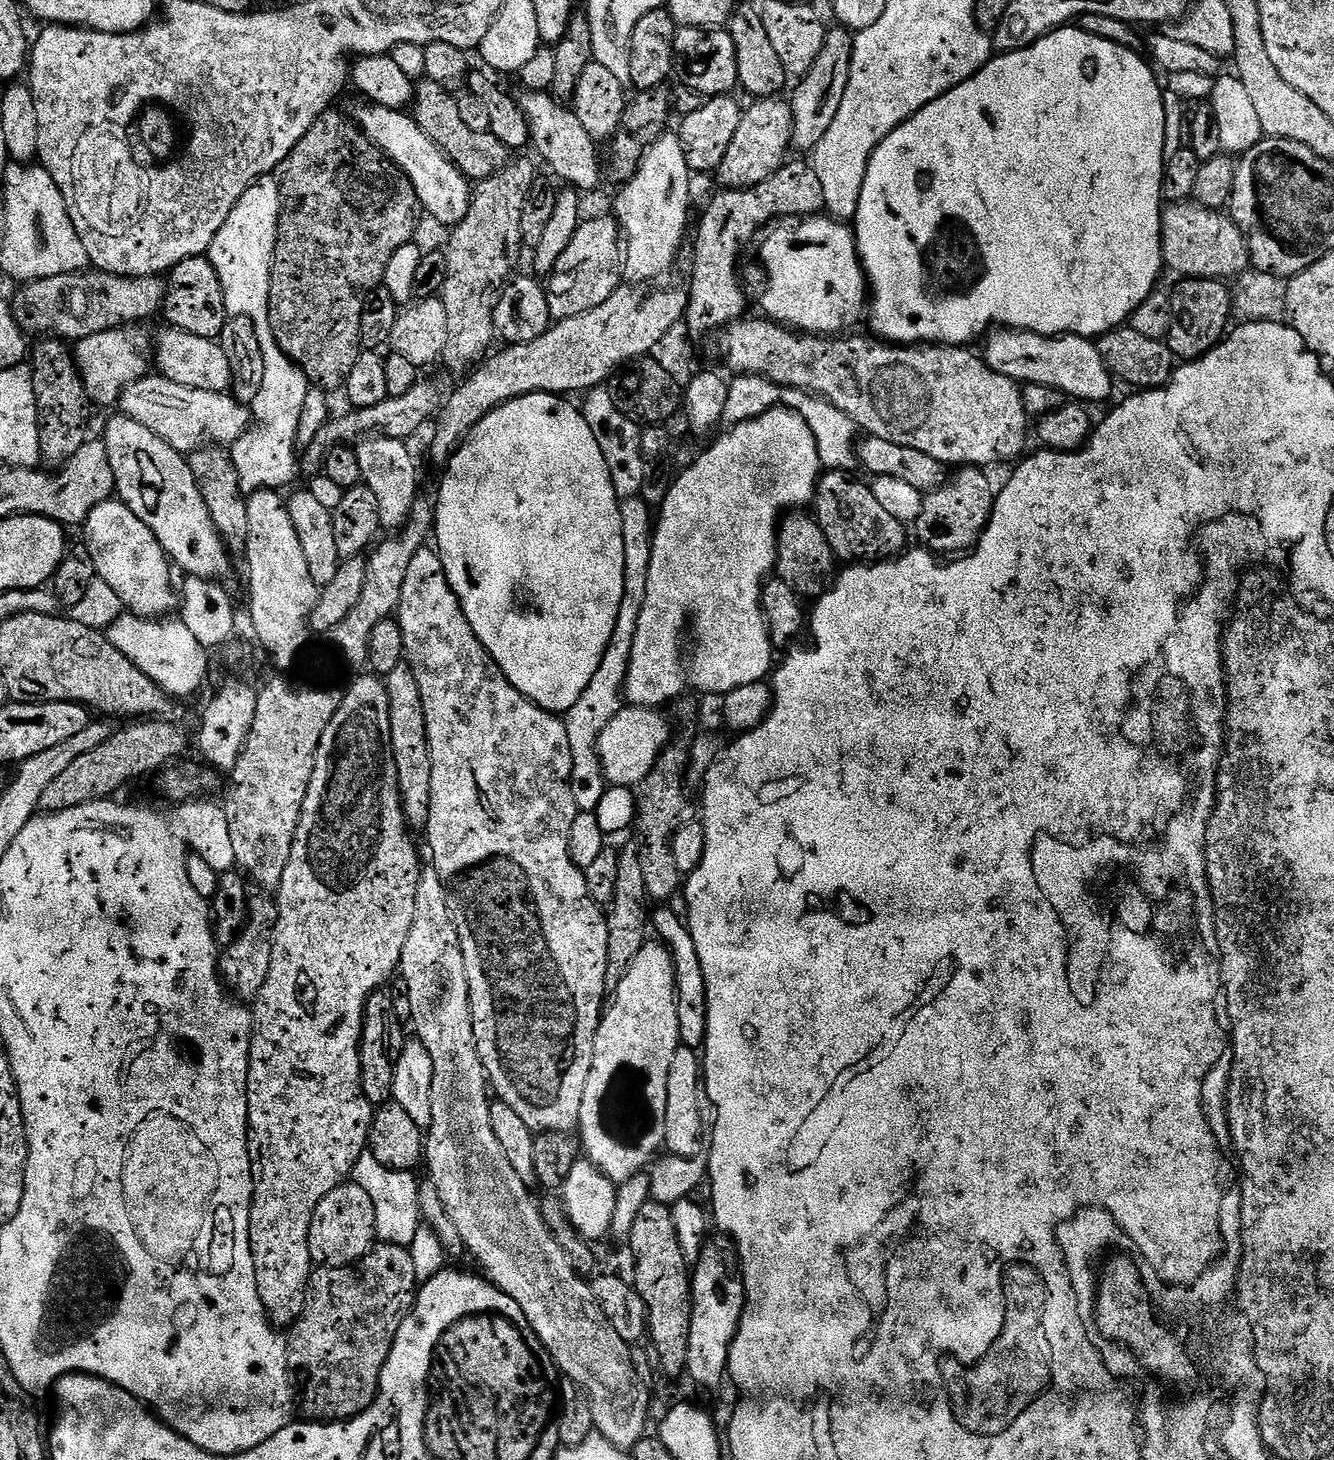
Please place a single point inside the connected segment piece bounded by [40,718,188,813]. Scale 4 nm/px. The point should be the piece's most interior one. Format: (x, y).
(136, 748)

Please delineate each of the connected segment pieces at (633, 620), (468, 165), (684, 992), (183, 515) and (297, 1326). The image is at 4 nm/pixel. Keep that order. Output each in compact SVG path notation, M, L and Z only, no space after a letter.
M635 496L629 500L621 500L620 513L622 514L622 546L626 546L626 566L622 606L618 610L618 622L614 626L614 638L610 638L610 646L606 646L606 654L602 654L602 663L599 664L594 678L590 678L590 686L582 690L582 698L578 698L578 702L574 702L574 706L570 706L570 710L562 716L566 726L566 738L570 738L572 793L577 809L582 812L595 812L598 802L602 802L604 791L610 786L604 779L596 743L602 730L610 726L610 718L614 718L614 714L618 714L626 704L624 683L634 650L634 634L638 630L642 602L646 602L646 578L650 578L654 512L648 508L646 501L640 496Z
M427 78L416 84L414 97L414 119L427 136L434 141L454 162L454 166L469 181L479 182L490 178L510 162L510 150L491 132L470 130L458 110L458 102L453 93L444 91L438 82Z
M660 906L651 913L650 924L658 935L659 943L668 945L670 954L676 963L676 1001L678 1002L678 1026L680 1042L683 1047L699 1049L706 1034L706 978L702 978L702 962L698 962L698 946L690 934L685 917L680 916L672 906Z
M116 414L105 426L102 439L110 454L110 470L114 470L115 495L150 526L169 561L188 576L224 578L220 576L227 574L233 557L210 518L187 459L162 442L154 430L146 430L123 414Z
M377 1243L360 1260L341 1268L317 1267L308 1280L304 1309L287 1333L288 1366L298 1389L298 1408L312 1422L343 1422L365 1412L380 1391L380 1375L394 1338L416 1303L418 1283L408 1248Z

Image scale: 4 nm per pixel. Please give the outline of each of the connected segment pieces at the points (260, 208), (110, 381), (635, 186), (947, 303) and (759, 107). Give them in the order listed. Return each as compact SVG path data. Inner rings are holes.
M275 175L260 176L238 198L238 206L230 210L222 230L214 238L207 250L207 258L218 270L218 280L222 282L222 290L226 294L226 310L229 317L245 316L256 324L258 342L262 345L262 362L266 362L266 371L262 378L262 390L258 390L258 398L250 405L254 423L249 431L231 445L230 451L234 468L238 470L240 488L246 493L265 490L284 490L298 472L298 448L296 439L300 436L300 423L304 420L304 403L309 403L310 381L302 369L278 346L268 321L268 303L270 302L270 282L272 281L272 261L276 254L276 231L280 225L280 182Z
M136 326L111 328L102 334L90 334L90 338L75 341L74 359L88 399L97 409L119 405L122 393L131 384L149 375L150 344L148 348L148 336L140 330Z
M666 134L646 150L642 162L632 173L628 184L616 200L615 219L618 221L626 247L623 249L623 279L629 284L651 285L652 280L664 276L672 268L680 247L684 244L684 231L688 228L688 199L692 196L693 173L688 171L688 163L682 154L682 142L679 135Z
M1065 26L1057 28L1055 32L1049 32L1037 44L1032 44L1029 48L1023 48L1017 52L993 55L992 59L983 68L977 70L969 80L954 86L954 90L942 94L934 102L930 102L925 108L918 110L918 114L914 114L909 120L902 122L902 126L895 128L877 146L870 158L866 170L866 182L862 182L862 198L858 198L858 210L854 221L856 249L860 251L860 265L864 268L864 274L870 289L870 320L872 316L873 332L871 332L871 335L889 344L899 344L901 346L923 346L926 344L968 346L973 343L971 340L975 336L981 335L980 337L983 337L993 326L1018 328L1021 332L1037 332L1043 336L1066 336L1071 334L1073 336L1099 338L1107 332L1127 325L1132 319L1132 312L1138 310L1138 306L1142 302L1146 302L1148 295L1157 291L1159 284L1156 283L1160 280L1160 271L1163 273L1166 268L1164 251L1162 250L1160 218L1162 215L1162 201L1164 200L1162 178L1164 177L1164 161L1166 159L1164 143L1168 140L1168 112L1164 109L1165 93L1162 91L1161 81L1159 84L1155 75L1157 76L1157 73L1154 71L1153 65L1139 51L1132 51L1120 45L1115 45L1114 42L1086 33L1077 26Z
M756 98L752 105L742 111L742 122L734 133L734 142L722 158L722 166L716 169L714 179L724 190L733 188L752 188L766 182L789 159L792 148L792 105L784 98ZM788 156L788 157L787 157Z

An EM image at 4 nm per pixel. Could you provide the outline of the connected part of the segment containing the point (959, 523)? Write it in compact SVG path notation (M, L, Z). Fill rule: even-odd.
M964 466L947 477L945 483L923 497L921 514L914 523L914 536L933 554L964 554L975 548L990 522L996 492L983 467Z

